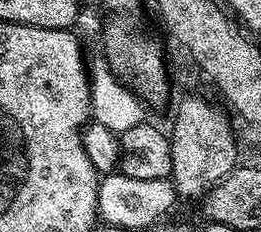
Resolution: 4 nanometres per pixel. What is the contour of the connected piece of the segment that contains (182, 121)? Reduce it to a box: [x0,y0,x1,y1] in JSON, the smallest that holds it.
[169,96,238,201]

